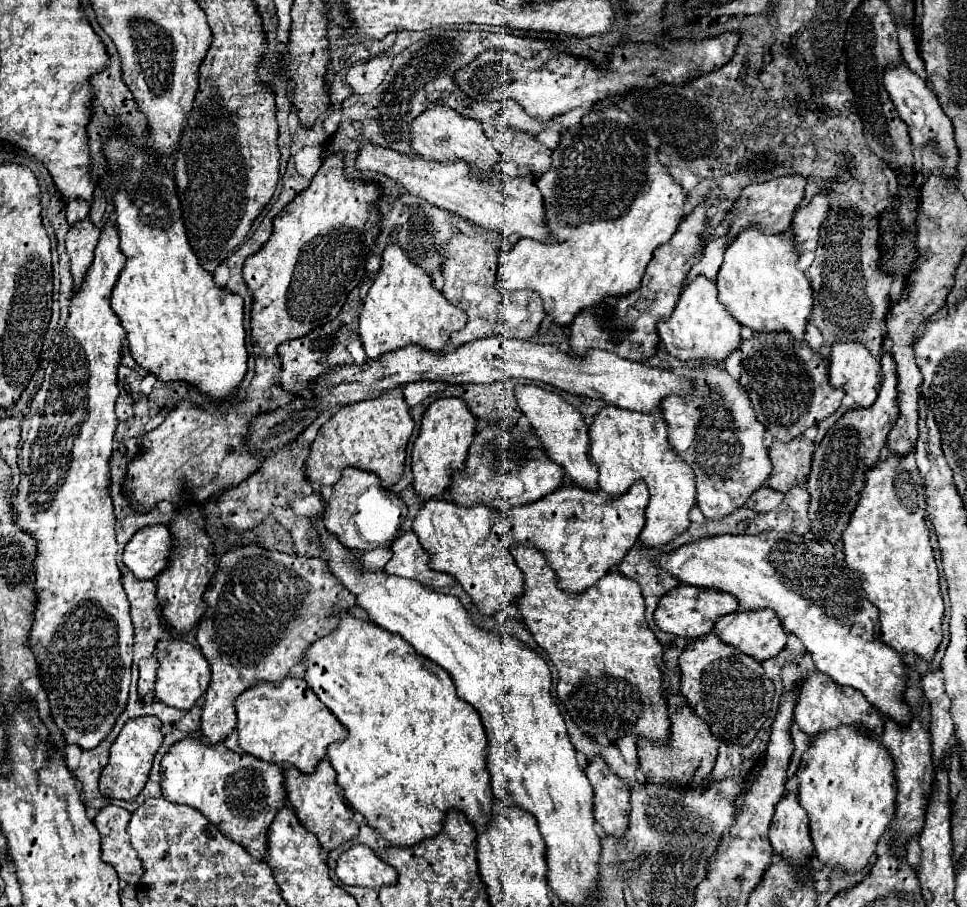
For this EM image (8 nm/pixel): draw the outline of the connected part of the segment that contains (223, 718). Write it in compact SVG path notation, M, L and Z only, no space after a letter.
M243 545L227 551L217 565L217 571L203 593L207 605L205 615L197 625L197 643L211 667L211 685L205 693L205 705L201 715L201 735L207 743L223 741L237 723L235 699L261 679L279 681L285 679L289 669L303 659L303 651L309 643L325 637L337 627L337 615L349 611L355 601L335 575L327 573L327 563L319 559L307 559L271 551L259 545Z

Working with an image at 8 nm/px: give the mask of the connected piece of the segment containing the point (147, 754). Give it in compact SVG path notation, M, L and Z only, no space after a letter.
M157 717L129 719L109 749L109 763L101 773L99 791L105 797L115 797L125 801L135 799L149 779L149 769L161 743L163 743L163 733L161 733L161 721Z

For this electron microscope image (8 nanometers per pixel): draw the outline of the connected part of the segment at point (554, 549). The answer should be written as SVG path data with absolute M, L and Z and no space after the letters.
M635 481L619 497L601 495L579 485L567 483L539 501L511 507L509 511L487 505L463 507L447 499L429 499L413 519L413 531L419 543L431 553L431 569L453 575L471 595L483 615L495 615L513 603L523 589L523 573L515 569L511 549L515 545L533 545L541 549L567 593L581 593L597 583L611 567L619 565L623 555L635 545L645 525L649 491L645 481Z

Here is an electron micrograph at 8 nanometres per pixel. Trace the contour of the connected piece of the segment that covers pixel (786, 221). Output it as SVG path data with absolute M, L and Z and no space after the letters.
M787 175L787 177L777 177L777 179L771 179L771 181L765 181L765 183L747 185L743 189L741 197L737 199L737 203L733 205L733 209L729 211L733 215L733 221L731 221L731 227L729 227L729 243L749 223L757 223L763 233L789 231L793 215L795 215L799 203L803 201L803 197L805 197L805 187L807 187L805 175Z

